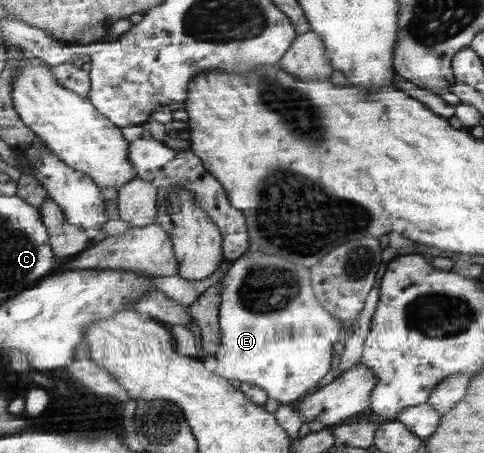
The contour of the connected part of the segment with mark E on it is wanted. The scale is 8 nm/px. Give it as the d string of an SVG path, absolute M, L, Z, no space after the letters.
M250 250L229 262L219 286L221 345L212 366L214 372L261 386L279 404L306 398L326 378L334 366L334 354L352 334L319 303L310 269Z

